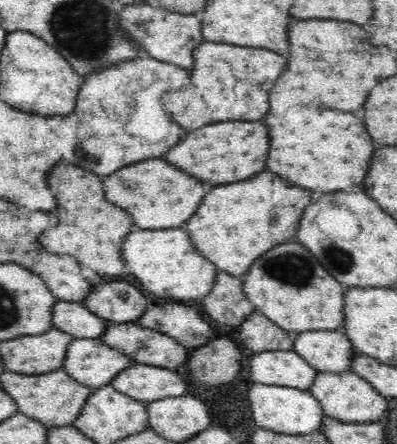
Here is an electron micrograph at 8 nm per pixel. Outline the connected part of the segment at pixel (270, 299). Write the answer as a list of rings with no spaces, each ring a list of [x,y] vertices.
[[[295,241],[272,247],[261,255],[259,261],[253,261],[248,272],[243,275],[243,292],[255,306],[256,311],[294,335],[311,330],[339,330],[345,321],[343,317],[345,290],[346,287],[339,280],[326,269],[321,269],[321,263],[309,253],[308,249],[305,249],[305,246]]]

